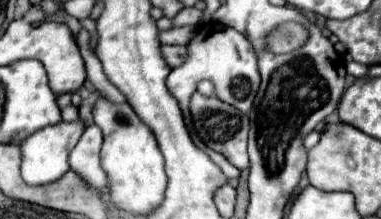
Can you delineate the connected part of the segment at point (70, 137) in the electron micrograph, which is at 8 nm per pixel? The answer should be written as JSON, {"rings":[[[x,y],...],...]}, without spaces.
{"rings":[[[74,120],[74,122],[58,122],[54,126],[46,126],[38,132],[34,132],[32,136],[20,140],[18,148],[22,152],[22,178],[26,184],[32,184],[32,186],[40,186],[40,184],[50,184],[54,180],[58,180],[68,168],[68,154],[70,150],[76,146],[76,142],[80,140],[84,132],[84,124],[82,120]]]}

